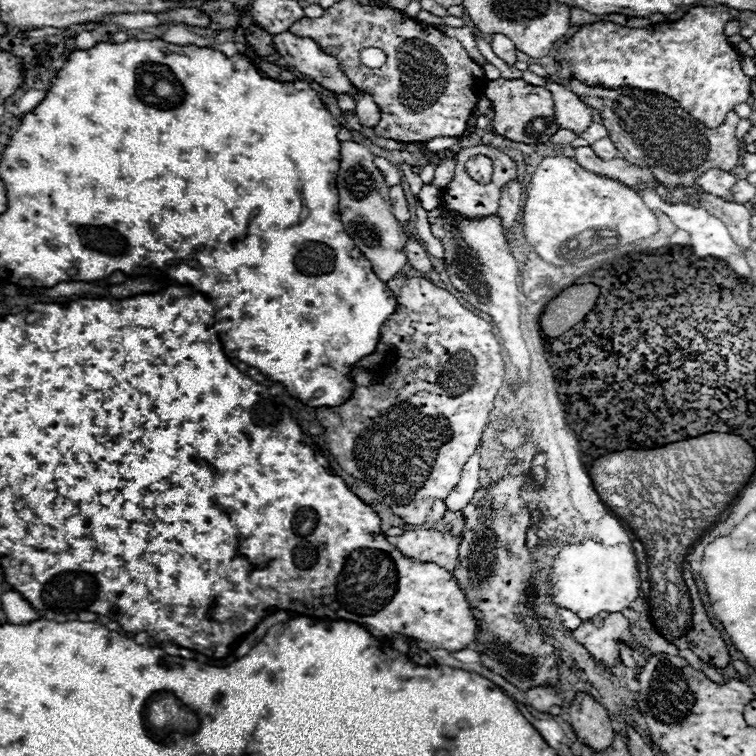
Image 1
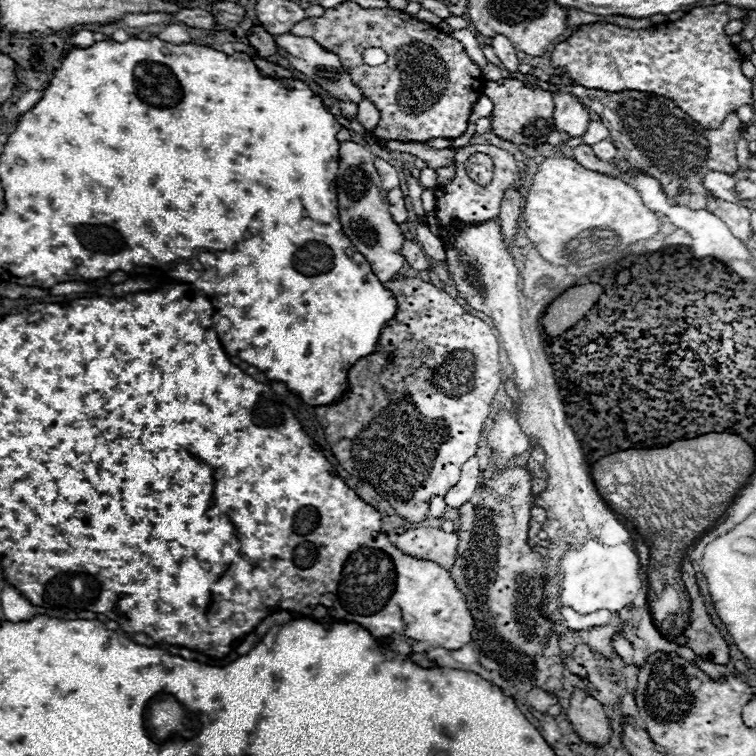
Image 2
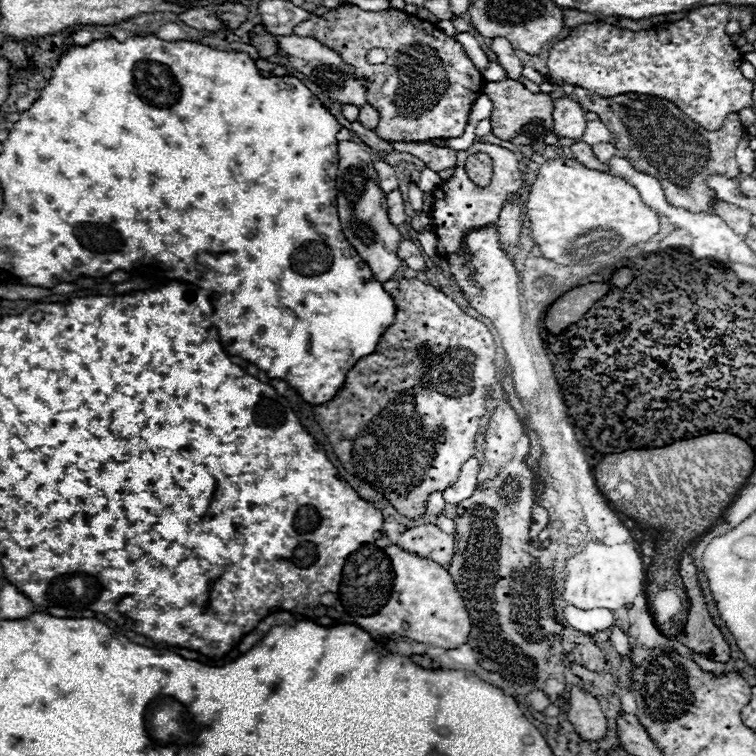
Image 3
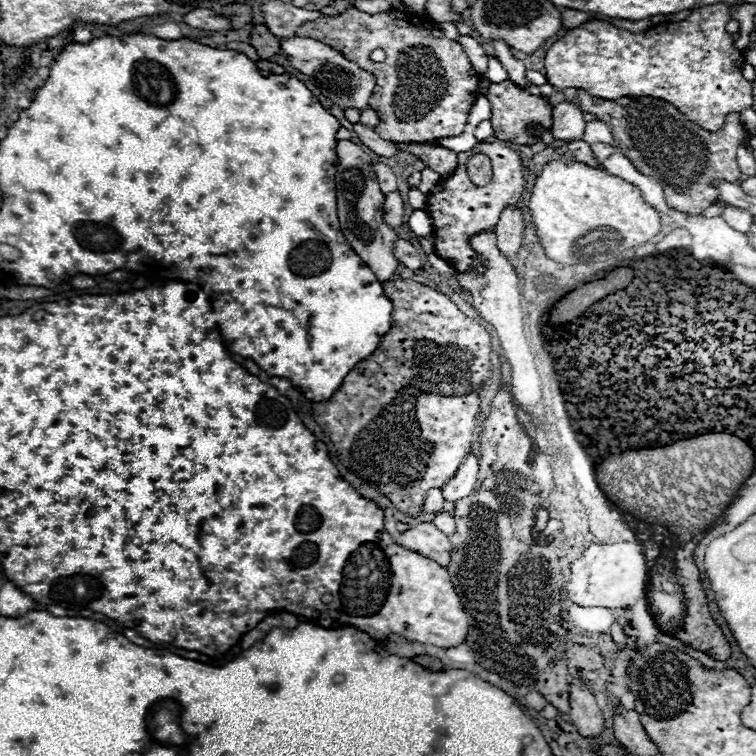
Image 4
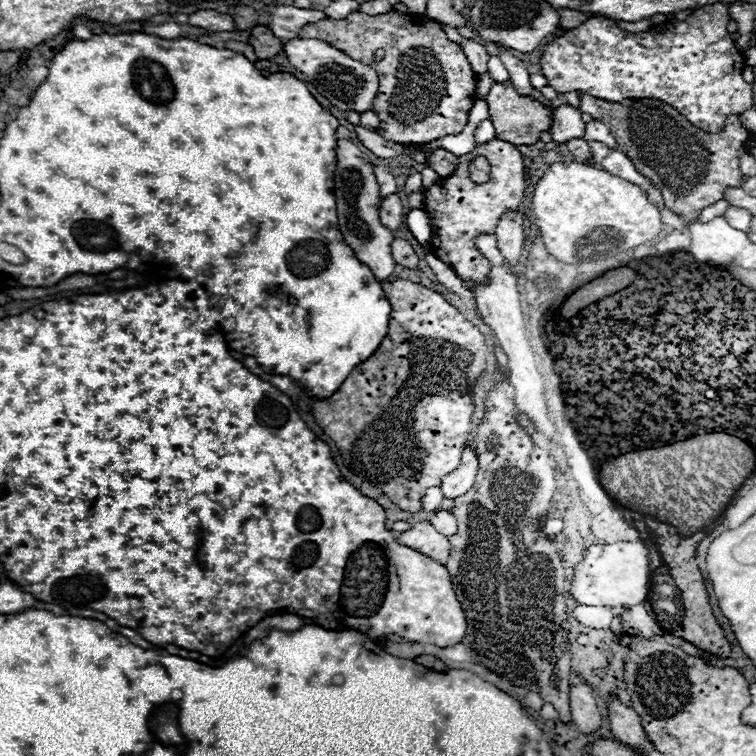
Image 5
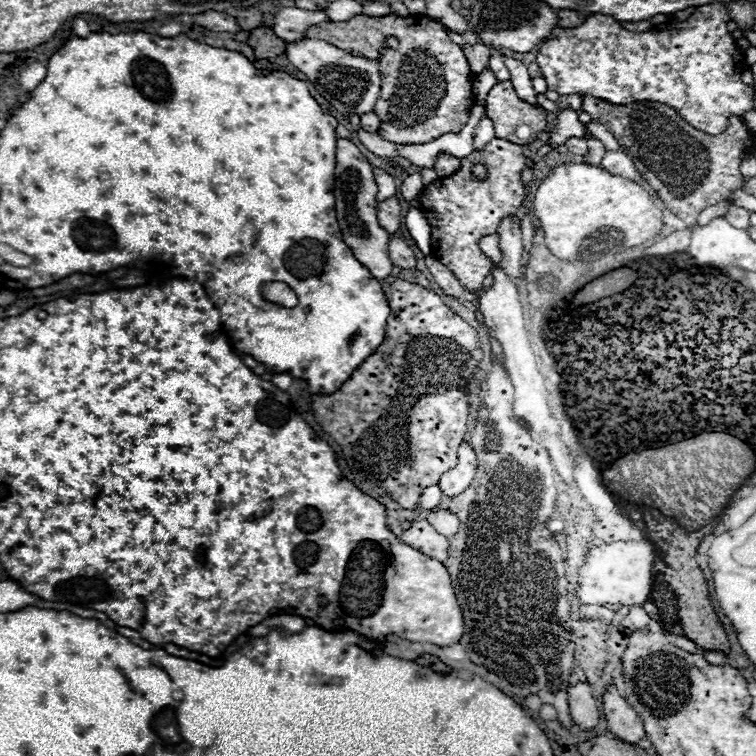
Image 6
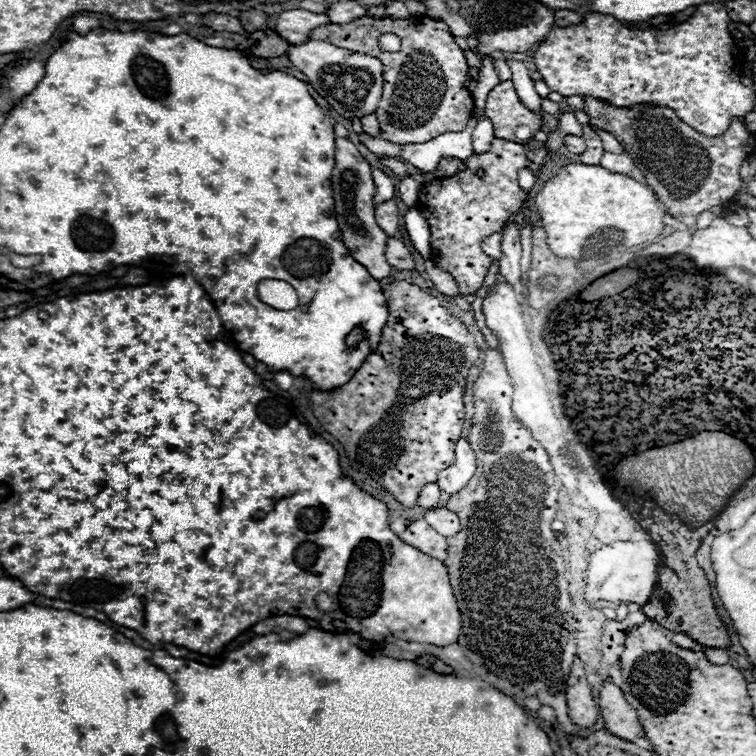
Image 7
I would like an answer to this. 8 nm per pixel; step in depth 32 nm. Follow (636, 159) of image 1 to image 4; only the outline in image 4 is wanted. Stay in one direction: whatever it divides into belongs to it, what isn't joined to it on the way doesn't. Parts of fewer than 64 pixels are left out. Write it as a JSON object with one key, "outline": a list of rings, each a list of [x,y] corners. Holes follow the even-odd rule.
{"outline":[[[576,90],[576,100],[584,112],[592,112],[610,128],[616,146],[636,170],[660,182],[666,204],[676,210],[686,210],[688,214],[704,212],[718,200],[718,190],[710,186],[714,178],[738,182],[742,176],[736,162],[736,148],[748,132],[740,124],[738,114],[726,116],[726,122],[718,132],[708,132],[690,122],[670,102],[652,96],[622,96],[618,100],[604,100],[588,94],[586,90]]]}

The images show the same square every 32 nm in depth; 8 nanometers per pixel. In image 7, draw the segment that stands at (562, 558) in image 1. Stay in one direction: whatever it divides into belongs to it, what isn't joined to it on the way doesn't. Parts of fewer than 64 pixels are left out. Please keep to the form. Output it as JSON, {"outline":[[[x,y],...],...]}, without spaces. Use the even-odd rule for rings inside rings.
{"outline":[[[642,540],[642,542],[616,542],[610,546],[602,546],[592,552],[590,564],[584,574],[584,598],[588,602],[608,600],[608,602],[634,602],[644,606],[658,582],[658,564],[662,562],[660,550],[654,542]]]}

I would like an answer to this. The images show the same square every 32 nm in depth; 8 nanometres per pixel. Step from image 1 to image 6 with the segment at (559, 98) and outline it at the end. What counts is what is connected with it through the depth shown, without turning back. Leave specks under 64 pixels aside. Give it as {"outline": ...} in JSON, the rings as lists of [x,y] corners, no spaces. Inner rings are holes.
{"outline":[[[562,108],[556,116],[556,124],[550,130],[550,144],[562,146],[568,138],[582,138],[584,124],[578,120],[578,112],[572,108]]]}

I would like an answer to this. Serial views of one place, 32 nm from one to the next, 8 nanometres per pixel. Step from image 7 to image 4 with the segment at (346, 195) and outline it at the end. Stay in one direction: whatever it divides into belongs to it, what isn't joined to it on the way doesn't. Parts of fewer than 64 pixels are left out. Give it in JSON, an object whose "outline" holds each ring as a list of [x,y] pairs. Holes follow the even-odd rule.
{"outline":[[[338,140],[338,172],[336,172],[336,200],[338,200],[338,218],[340,218],[340,230],[346,238],[346,242],[356,250],[356,254],[370,266],[370,270],[376,274],[380,282],[386,282],[392,278],[392,274],[398,268],[398,260],[394,256],[394,242],[398,240],[398,234],[392,226],[384,222],[384,194],[378,186],[376,174],[372,170],[372,160],[366,152],[360,150],[358,144],[350,140]]]}

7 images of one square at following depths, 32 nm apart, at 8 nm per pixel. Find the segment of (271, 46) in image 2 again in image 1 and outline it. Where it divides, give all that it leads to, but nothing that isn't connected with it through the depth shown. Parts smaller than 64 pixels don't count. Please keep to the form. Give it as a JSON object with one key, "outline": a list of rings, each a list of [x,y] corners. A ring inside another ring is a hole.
{"outline":[[[250,26],[250,28],[246,28],[246,40],[248,40],[248,44],[256,50],[256,54],[258,56],[270,56],[270,54],[274,54],[276,52],[276,48],[274,48],[274,42],[272,42],[272,36],[266,32],[266,30],[262,30],[260,26]]]}

